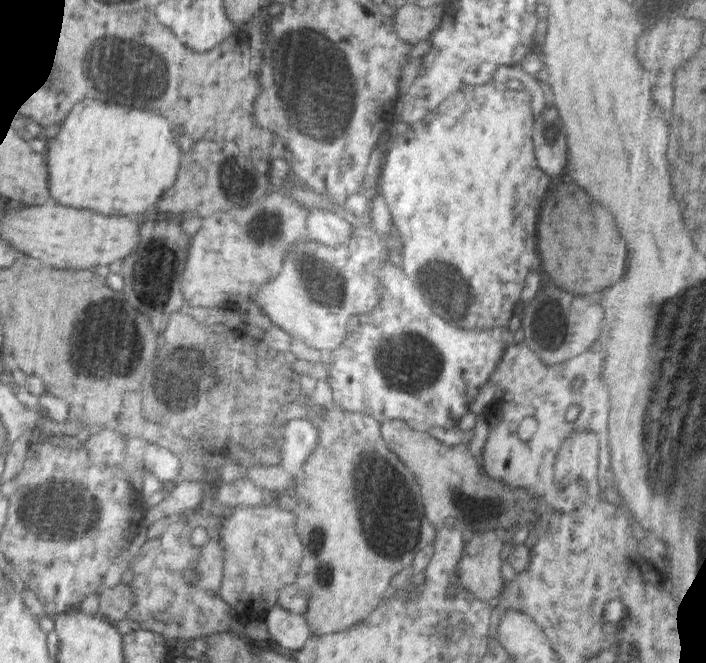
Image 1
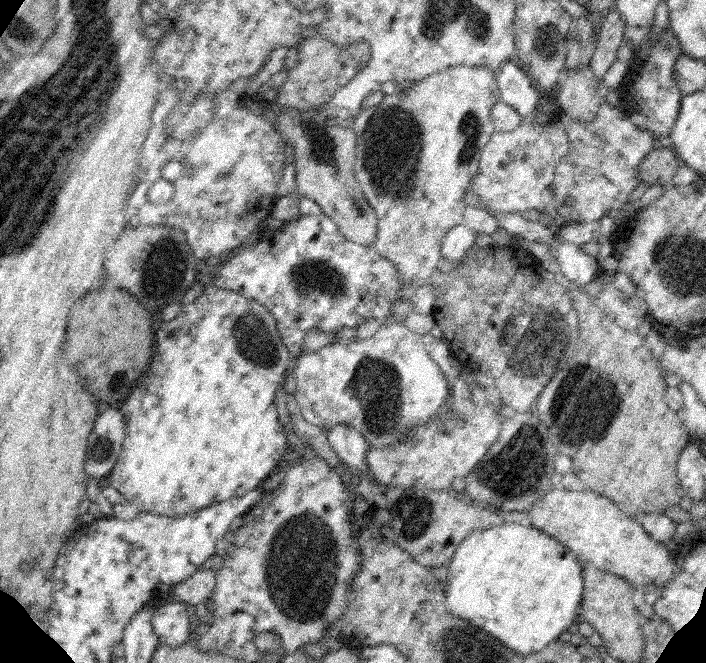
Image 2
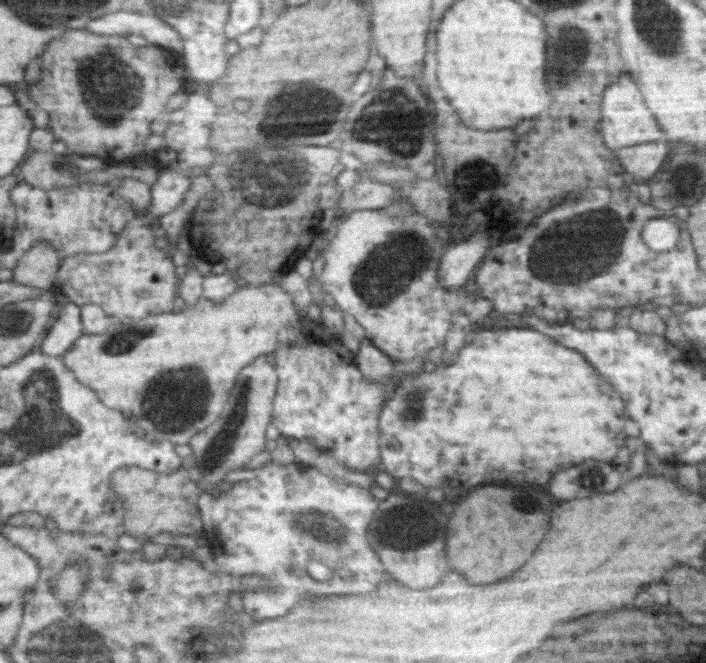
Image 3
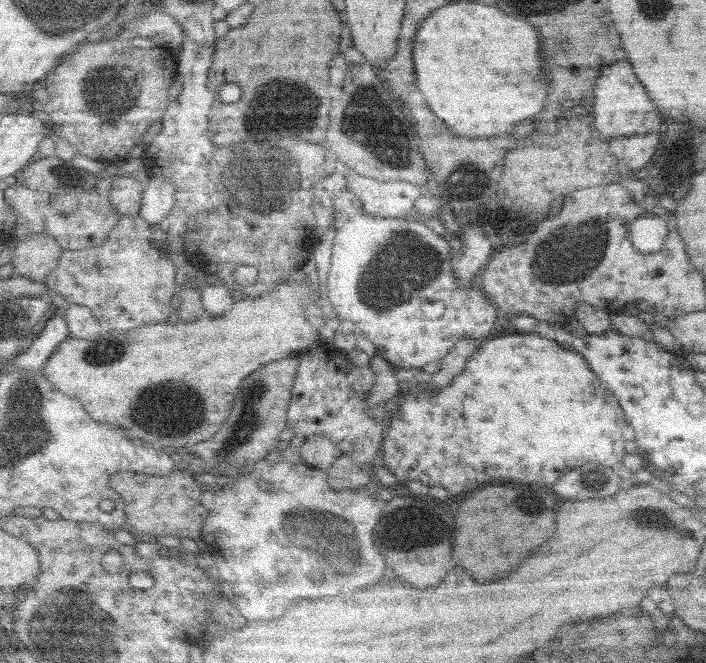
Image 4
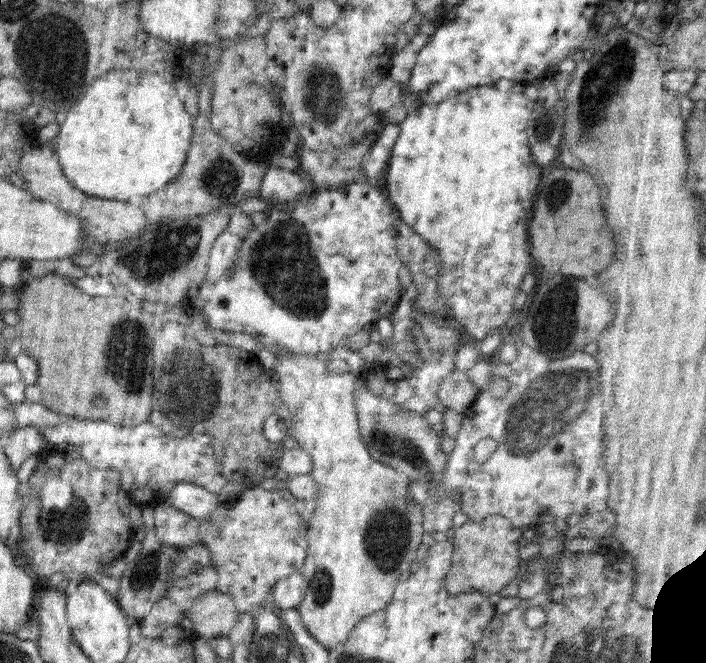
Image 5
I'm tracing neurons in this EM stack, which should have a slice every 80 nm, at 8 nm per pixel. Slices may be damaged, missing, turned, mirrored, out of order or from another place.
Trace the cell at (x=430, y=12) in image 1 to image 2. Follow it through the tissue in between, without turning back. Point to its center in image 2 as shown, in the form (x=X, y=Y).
(x=198, y=589)

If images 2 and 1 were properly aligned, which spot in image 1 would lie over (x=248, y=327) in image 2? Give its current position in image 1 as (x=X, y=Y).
(x=457, y=296)

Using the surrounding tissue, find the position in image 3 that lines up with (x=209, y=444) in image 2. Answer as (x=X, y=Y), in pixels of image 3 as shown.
(x=527, y=390)

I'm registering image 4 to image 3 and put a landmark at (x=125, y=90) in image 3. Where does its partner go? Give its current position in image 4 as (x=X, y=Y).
(x=127, y=93)

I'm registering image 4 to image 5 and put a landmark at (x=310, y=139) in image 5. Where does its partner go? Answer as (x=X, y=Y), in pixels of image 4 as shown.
(x=525, y=257)

